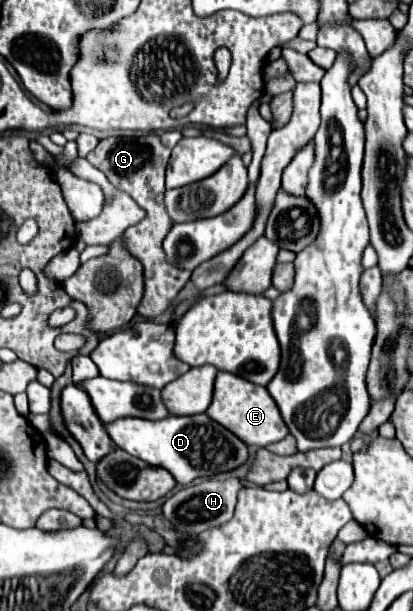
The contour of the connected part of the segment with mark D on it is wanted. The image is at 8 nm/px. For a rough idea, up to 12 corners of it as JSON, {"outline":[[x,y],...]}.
{"outline":[[204,413],[104,427],[180,485],[234,471],[248,445]]}

